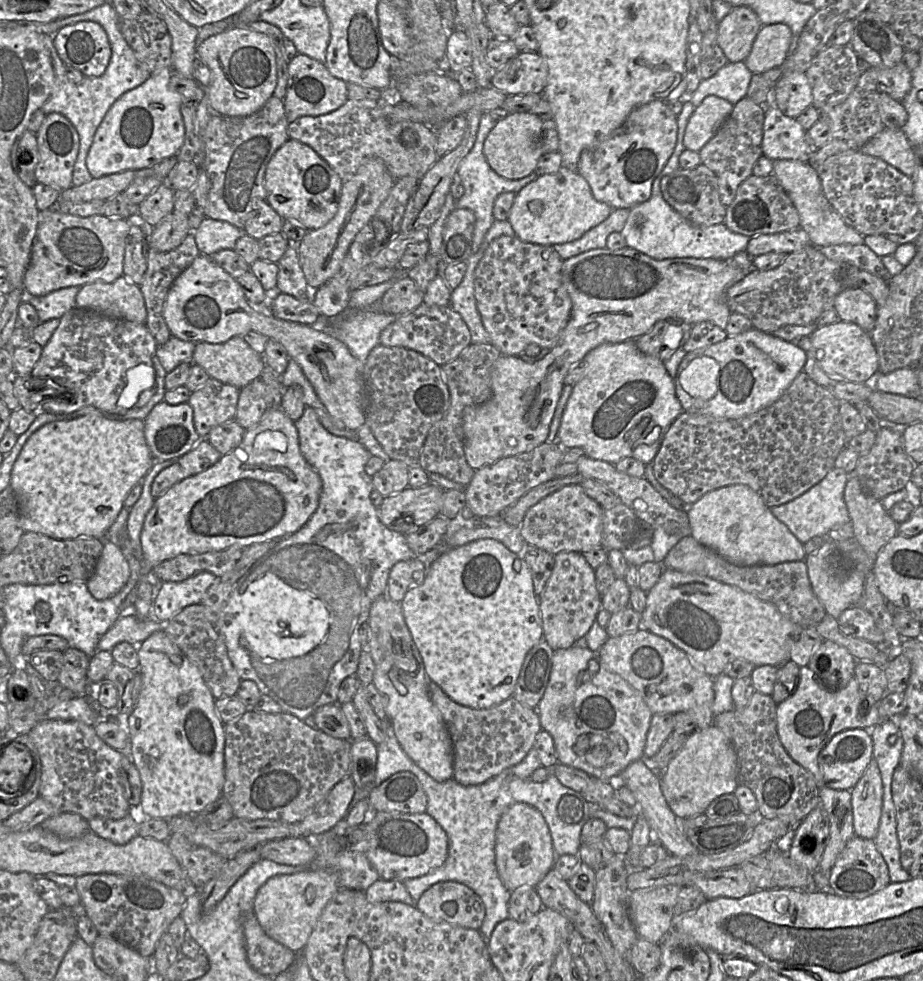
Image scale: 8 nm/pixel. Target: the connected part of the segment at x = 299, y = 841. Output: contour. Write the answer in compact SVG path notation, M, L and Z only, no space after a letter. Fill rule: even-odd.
M303 837L271 840L255 847L261 859L291 866L307 865L316 857L315 849Z

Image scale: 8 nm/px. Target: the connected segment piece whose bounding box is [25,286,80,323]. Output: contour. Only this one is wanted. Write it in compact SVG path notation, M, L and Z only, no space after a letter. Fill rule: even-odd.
M65 287L45 296L26 296L28 301L37 311L41 323L51 319L60 319L66 312L75 307L75 298L80 287Z

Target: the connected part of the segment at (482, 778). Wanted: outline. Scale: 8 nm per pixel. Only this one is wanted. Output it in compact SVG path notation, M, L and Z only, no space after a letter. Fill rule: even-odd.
M428 682L431 700L446 724L451 736L454 753L453 778L461 785L479 785L499 775L505 769L520 763L534 747L537 734L542 730L539 714L536 709L525 706L514 697L489 709L474 709L453 701L434 682Z

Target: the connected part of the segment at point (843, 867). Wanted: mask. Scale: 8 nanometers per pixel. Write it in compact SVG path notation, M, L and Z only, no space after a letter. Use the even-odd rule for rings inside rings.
M853 836L838 856L829 872L829 884L836 895L849 898L865 898L890 883L888 866L877 850L874 840Z

